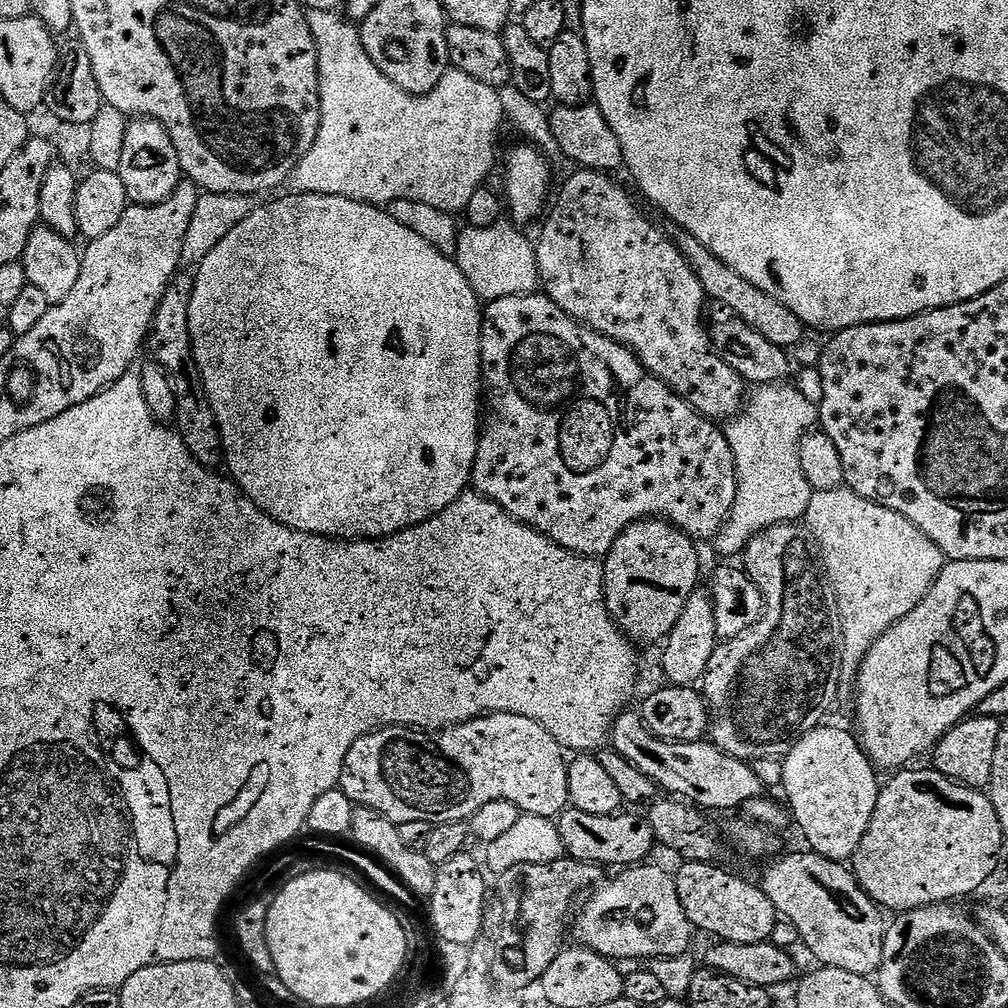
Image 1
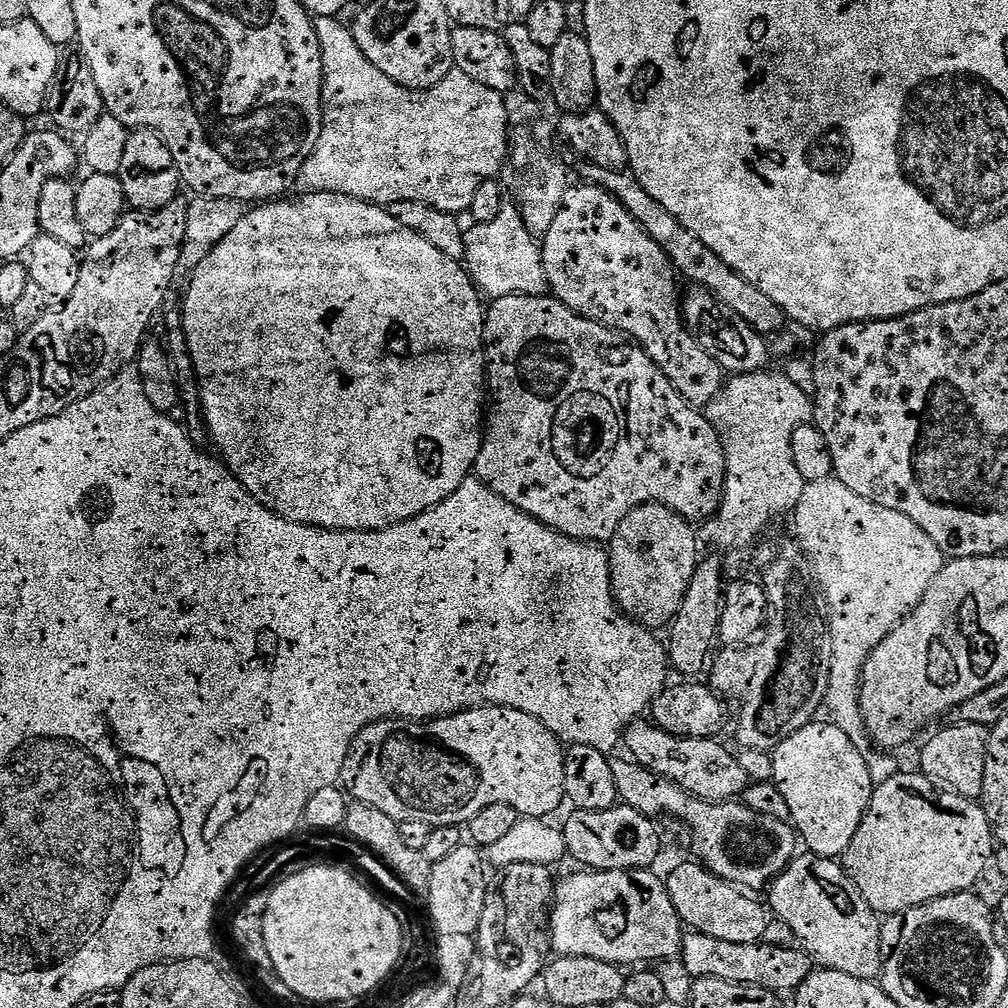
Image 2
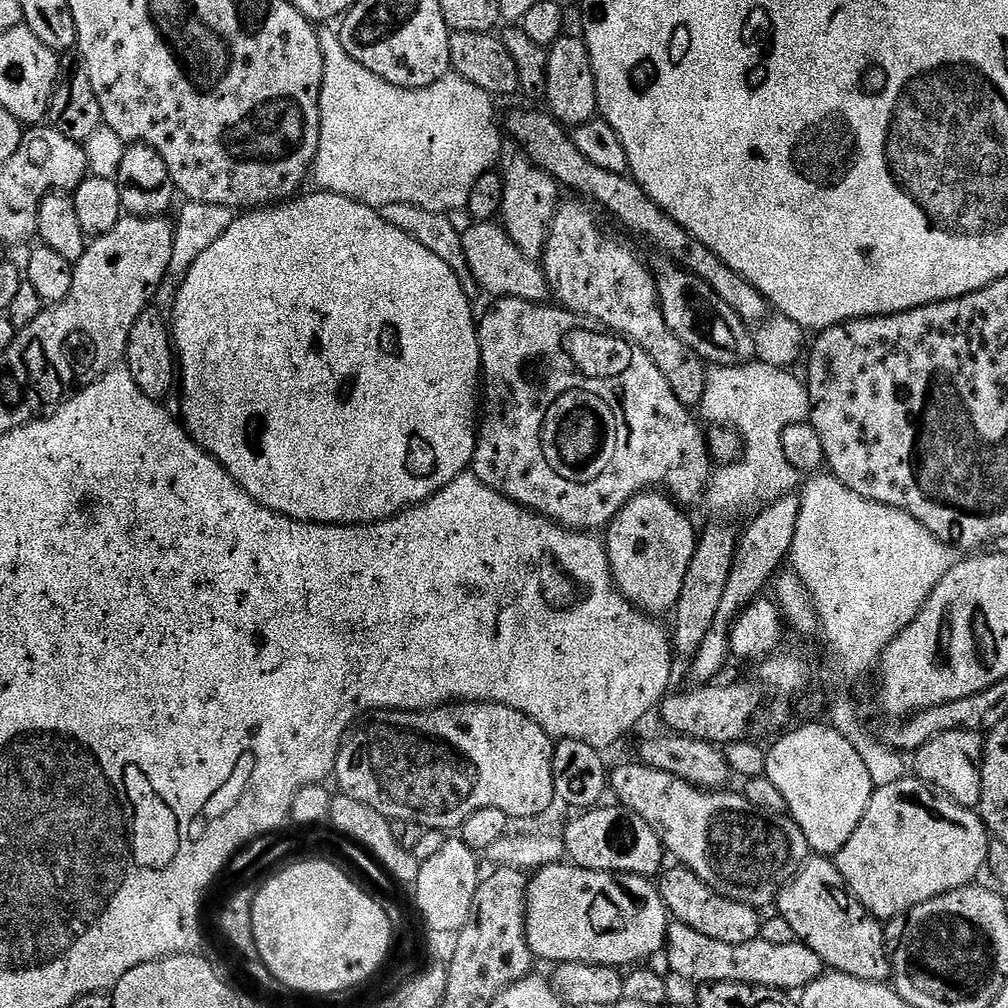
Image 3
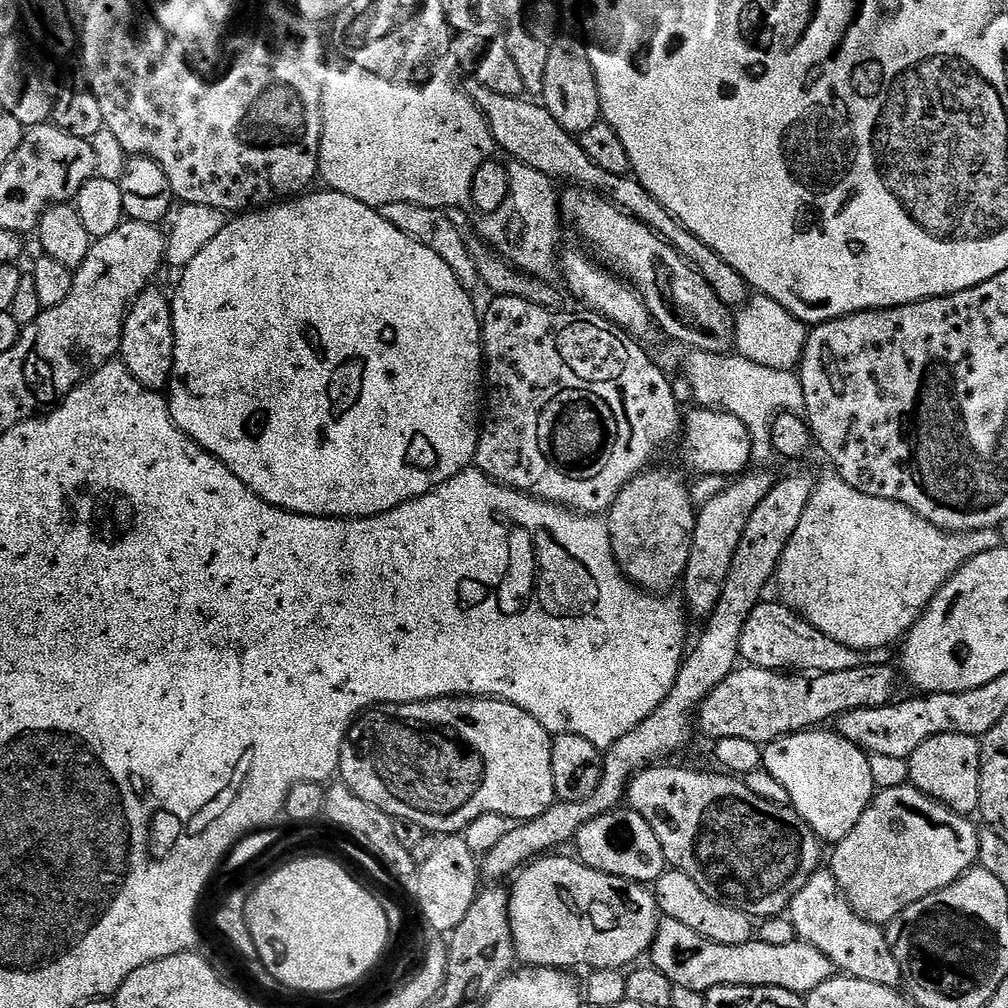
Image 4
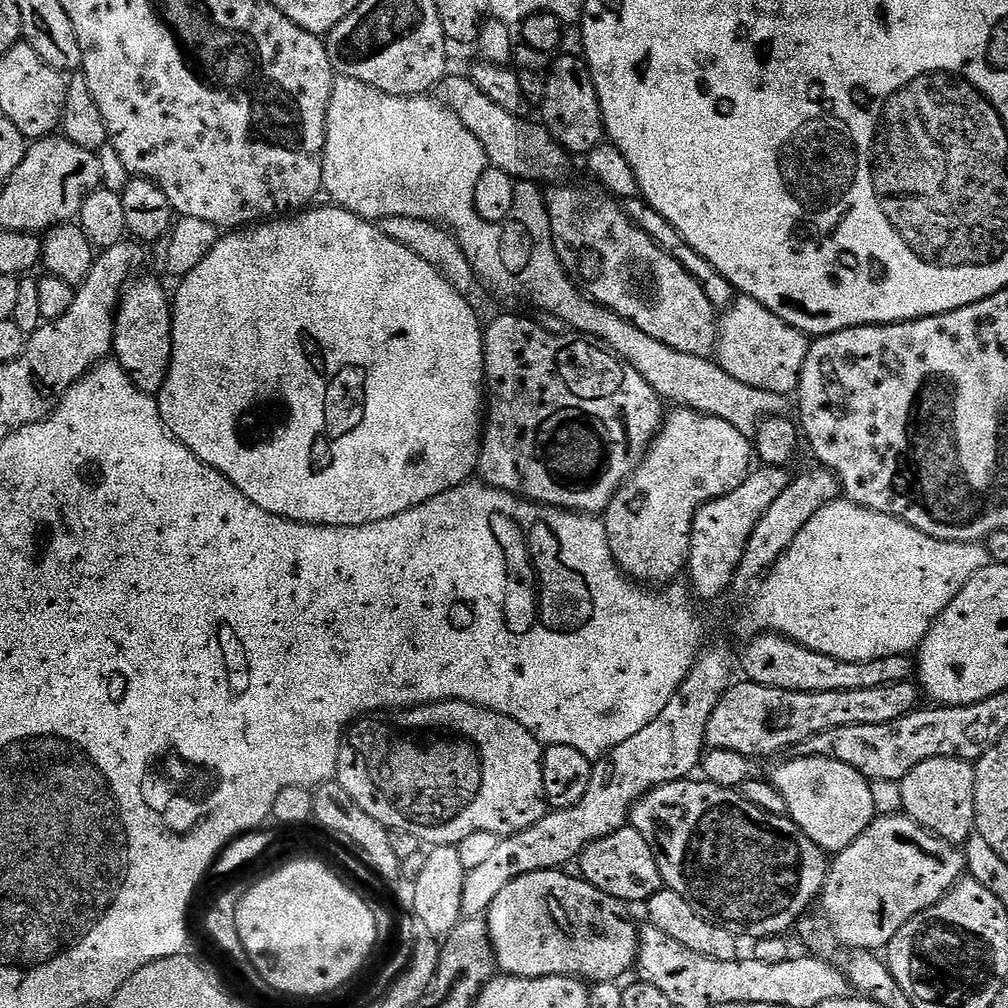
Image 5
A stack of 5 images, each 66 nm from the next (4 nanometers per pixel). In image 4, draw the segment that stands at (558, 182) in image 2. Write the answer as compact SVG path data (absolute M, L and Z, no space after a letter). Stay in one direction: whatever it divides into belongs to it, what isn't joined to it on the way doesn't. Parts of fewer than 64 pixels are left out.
M515 162L507 165L509 176L509 196L501 208L490 216L492 240L490 246L497 255L507 260L519 272L528 276L548 278L558 268L556 239L562 229L560 196L557 185L546 174L525 164Z

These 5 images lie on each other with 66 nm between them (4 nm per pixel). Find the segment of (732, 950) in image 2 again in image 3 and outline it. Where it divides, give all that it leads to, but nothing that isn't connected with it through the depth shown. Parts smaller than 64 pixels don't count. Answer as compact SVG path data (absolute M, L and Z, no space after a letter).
M680 932L680 936L668 936L667 938L666 948L672 951L672 956L666 960L666 964L668 968L676 964L676 974L681 975L684 979L691 980L696 986L706 984L757 984L763 988L803 990L809 984L815 982L817 978L825 975L826 965L824 961L820 960L818 954L814 954L814 950L810 950L806 945L799 942L775 944L772 940L764 939L757 938L745 944L727 944L726 942L718 942L714 938L706 938L706 934L684 936L684 932Z

